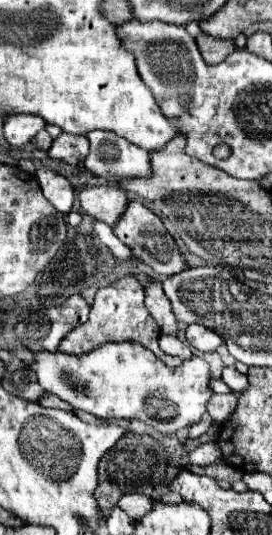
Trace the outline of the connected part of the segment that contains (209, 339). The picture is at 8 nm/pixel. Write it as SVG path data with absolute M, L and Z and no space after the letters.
M190 324L186 328L186 340L192 348L200 352L214 352L222 344L222 338L214 330L198 324Z

